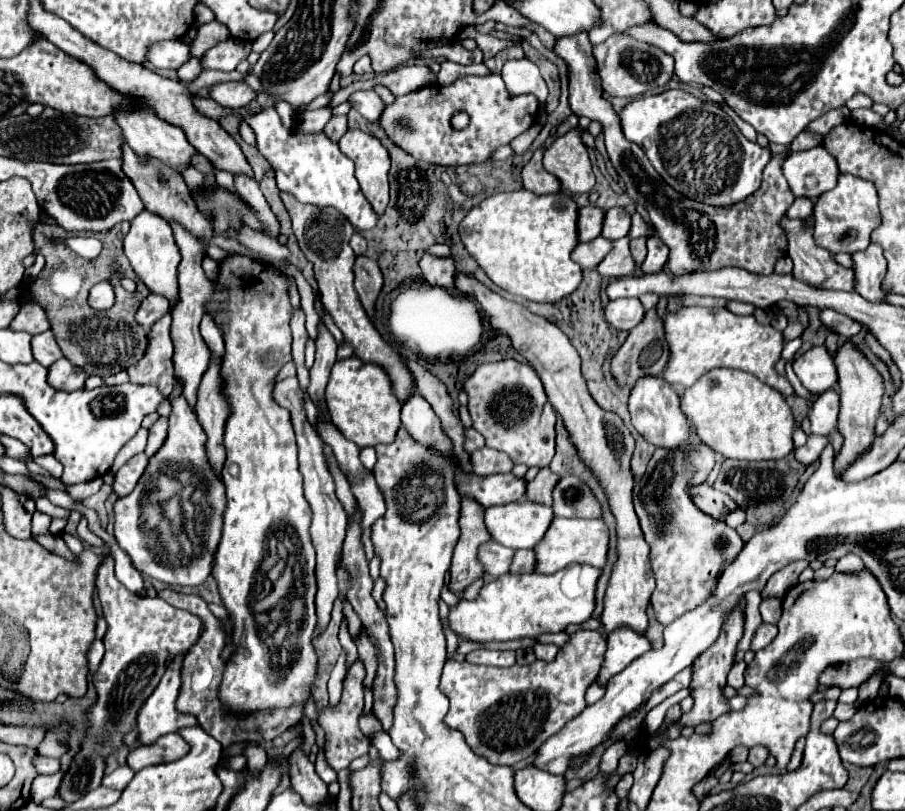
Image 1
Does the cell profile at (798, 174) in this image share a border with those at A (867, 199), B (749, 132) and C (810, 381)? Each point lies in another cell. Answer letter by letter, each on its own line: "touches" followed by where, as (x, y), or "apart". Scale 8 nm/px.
A: touches (830, 189)
B: apart
C: apart

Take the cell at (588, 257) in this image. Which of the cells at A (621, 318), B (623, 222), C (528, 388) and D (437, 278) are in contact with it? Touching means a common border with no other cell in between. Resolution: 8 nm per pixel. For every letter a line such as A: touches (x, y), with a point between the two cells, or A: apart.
A: apart
B: touches (606, 238)
C: apart
D: apart

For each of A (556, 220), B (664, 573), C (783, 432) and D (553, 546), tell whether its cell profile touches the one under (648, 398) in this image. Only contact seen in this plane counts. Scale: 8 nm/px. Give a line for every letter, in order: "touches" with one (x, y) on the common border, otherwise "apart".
A: apart
B: touches (678, 447)
C: touches (682, 409)
D: apart

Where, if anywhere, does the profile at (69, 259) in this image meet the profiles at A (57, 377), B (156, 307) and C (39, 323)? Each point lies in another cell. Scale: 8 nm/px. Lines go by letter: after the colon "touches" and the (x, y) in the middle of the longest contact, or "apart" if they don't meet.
A: touches (75, 366)
B: touches (136, 313)
C: touches (39, 305)

